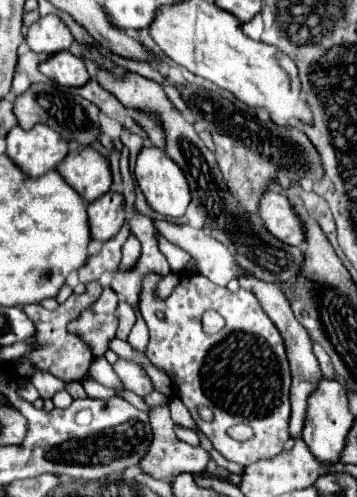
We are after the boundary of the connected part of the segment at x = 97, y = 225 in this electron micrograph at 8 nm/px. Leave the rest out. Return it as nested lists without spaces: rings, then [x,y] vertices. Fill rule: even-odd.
[[[108,191],[104,197],[88,205],[90,235],[94,241],[112,239],[124,225],[124,199],[116,191]]]

